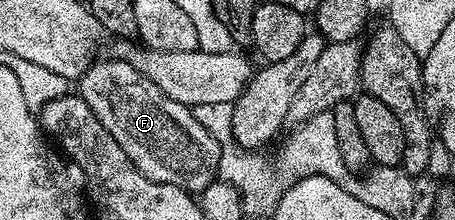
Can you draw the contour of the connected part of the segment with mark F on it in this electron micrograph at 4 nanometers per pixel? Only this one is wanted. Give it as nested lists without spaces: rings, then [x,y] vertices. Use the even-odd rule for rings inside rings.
[[[110,58],[110,60],[101,60],[90,63],[89,69],[79,78],[79,94],[87,102],[87,106],[91,106],[91,110],[95,114],[95,118],[99,118],[99,122],[103,122],[103,126],[115,138],[115,142],[119,142],[119,146],[123,146],[123,150],[127,154],[127,158],[131,158],[131,162],[141,171],[147,178],[151,178],[155,182],[163,182],[164,184],[174,184],[185,189],[190,194],[200,194],[210,183],[215,180],[213,171],[217,168],[217,159],[221,156],[221,148],[218,137],[213,136],[203,126],[199,124],[198,119],[193,117],[193,109],[187,104],[175,102],[175,98],[167,98],[167,94],[163,94],[163,90],[159,90],[159,86],[155,86],[146,76],[141,76],[139,70],[135,70],[135,66],[131,66],[126,60]]]

